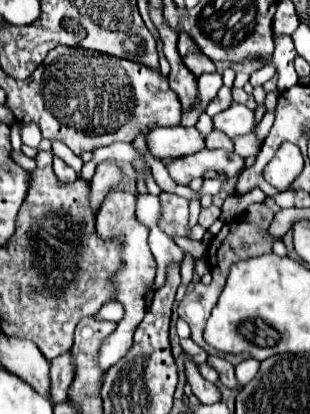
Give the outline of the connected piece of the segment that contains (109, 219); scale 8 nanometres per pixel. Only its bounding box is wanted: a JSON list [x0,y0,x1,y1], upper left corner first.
[95,189,155,375]

